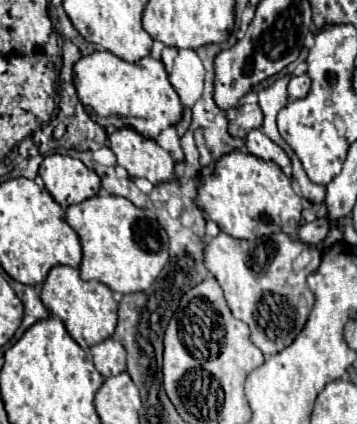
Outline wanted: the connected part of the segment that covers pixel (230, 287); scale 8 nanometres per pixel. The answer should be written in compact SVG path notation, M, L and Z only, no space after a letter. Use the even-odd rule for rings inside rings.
M220 233L218 237L210 239L206 245L206 251L204 251L206 269L212 271L212 275L218 279L234 317L248 323L248 327L252 331L252 343L264 355L274 355L274 353L282 351L302 331L302 325L306 323L306 317L314 305L314 293L306 285L306 275L318 267L318 261L320 261L320 253L316 249L306 247L304 243L292 239L286 233L276 233L276 251L266 251L258 241L242 241L242 239L230 237L226 233ZM302 251L310 251L312 259L310 259L310 263L304 265L302 271L294 271L294 267L292 267L294 259L298 259L302 255Z

